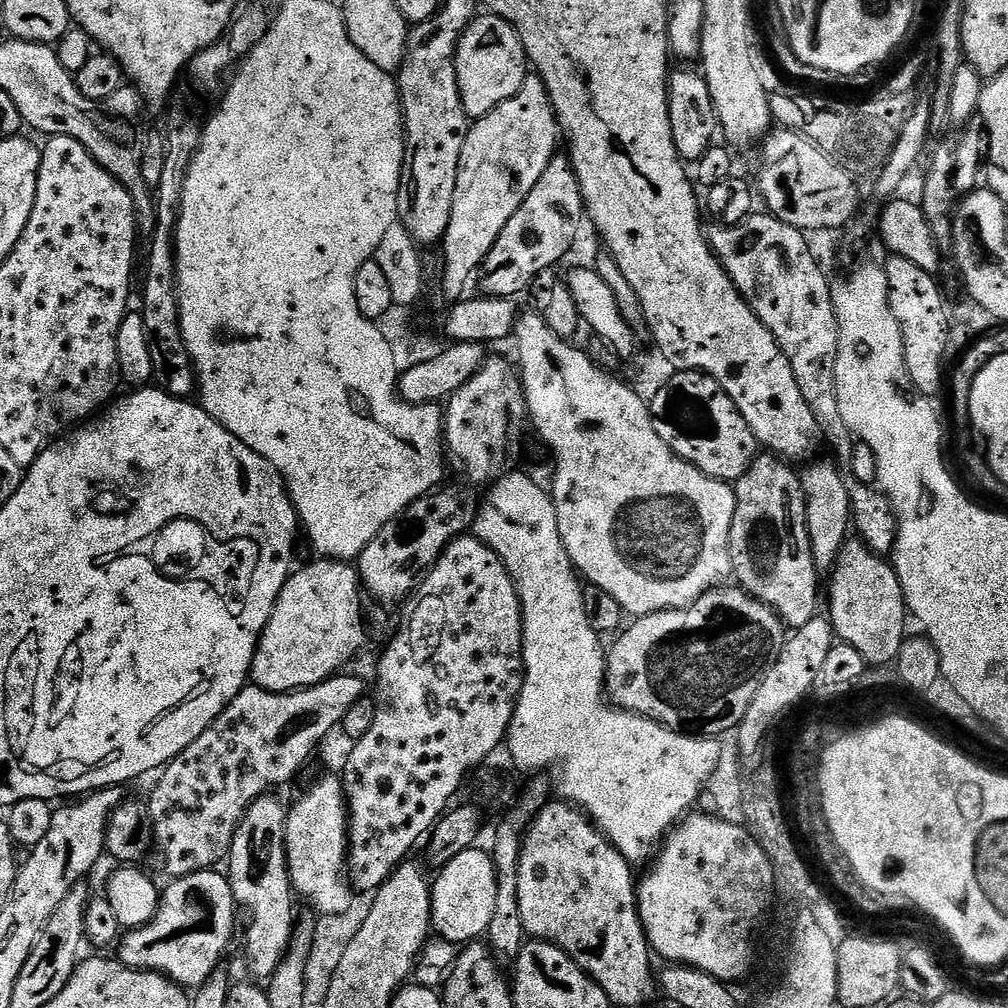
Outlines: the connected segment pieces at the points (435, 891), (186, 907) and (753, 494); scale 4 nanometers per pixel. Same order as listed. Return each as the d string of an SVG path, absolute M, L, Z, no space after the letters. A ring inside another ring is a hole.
M480 846L462 850L435 873L432 885L432 928L435 935L457 946L479 941L490 926L494 902L498 898L496 867L491 855Z
M207 870L190 873L171 881L172 885L163 889L160 905L154 918L146 926L125 931L118 941L118 959L125 968L139 968L141 972L159 972L169 980L179 984L185 990L201 988L214 974L214 970L221 967L224 955L228 952L228 943L232 940L232 927L236 924L238 905L232 887L228 885L228 877L223 871Z
M760 454L744 477L735 481L736 509L730 526L730 558L735 583L772 609L789 629L795 630L806 626L806 622L818 615L819 608L816 607L822 604L822 586L818 584L820 574L810 550L802 476L792 468L795 467L789 461L775 454Z

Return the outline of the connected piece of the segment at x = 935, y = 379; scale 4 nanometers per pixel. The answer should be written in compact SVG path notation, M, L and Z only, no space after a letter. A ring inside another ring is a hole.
M901 256L887 257L883 270L887 274L888 301L895 321L902 332L903 360L907 376L919 395L935 397L942 384L944 348L950 320L946 318L944 298L935 281L935 275L922 270Z

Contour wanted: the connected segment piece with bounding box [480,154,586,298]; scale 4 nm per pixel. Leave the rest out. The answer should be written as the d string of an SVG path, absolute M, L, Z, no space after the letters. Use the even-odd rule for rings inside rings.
M556 154L546 166L542 173L542 178L534 186L522 206L518 207L514 216L510 218L502 232L494 242L493 248L489 250L488 256L482 265L484 277L480 280L480 288L485 297L499 296L501 298L516 298L519 292L524 292L536 280L539 272L544 272L547 268L552 268L568 251L572 248L572 243L576 240L576 235L580 232L580 219L585 219L584 199L578 186L578 178L572 173L572 161L567 155Z

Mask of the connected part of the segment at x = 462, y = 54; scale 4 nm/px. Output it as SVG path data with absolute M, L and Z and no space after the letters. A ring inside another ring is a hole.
M477 15L456 47L456 77L464 113L469 118L490 114L500 103L518 94L529 75L528 58L514 26L501 16Z

